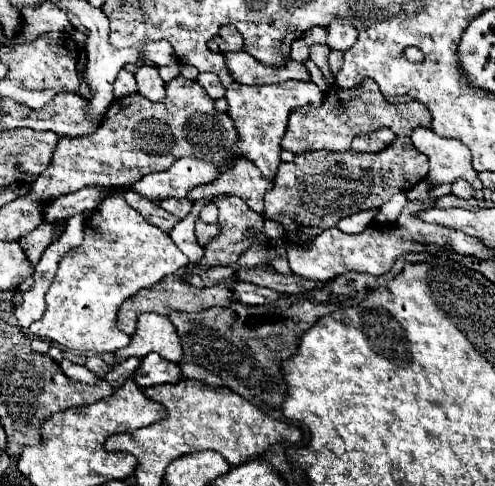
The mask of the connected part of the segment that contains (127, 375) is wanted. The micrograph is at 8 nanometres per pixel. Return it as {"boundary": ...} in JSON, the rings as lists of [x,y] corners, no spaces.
{"boundary":[[[128,358],[124,362],[120,362],[120,366],[114,366],[108,374],[106,374],[106,382],[112,388],[120,388],[124,386],[126,380],[130,380],[134,376],[134,372],[140,368],[140,358]]]}

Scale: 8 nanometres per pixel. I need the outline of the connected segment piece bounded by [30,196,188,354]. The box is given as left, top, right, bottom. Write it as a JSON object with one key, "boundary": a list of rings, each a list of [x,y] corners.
{"boundary":[[[108,196],[102,206],[98,206],[84,222],[84,240],[80,246],[66,252],[58,262],[58,272],[54,282],[46,294],[46,314],[42,320],[30,326],[30,332],[42,340],[56,342],[70,350],[102,354],[102,352],[116,352],[130,344],[130,336],[118,330],[116,314],[124,300],[136,294],[142,288],[150,288],[152,284],[160,282],[164,276],[176,272],[178,268],[188,266],[188,258],[178,250],[178,246],[164,234],[160,228],[148,224],[122,196]]]}

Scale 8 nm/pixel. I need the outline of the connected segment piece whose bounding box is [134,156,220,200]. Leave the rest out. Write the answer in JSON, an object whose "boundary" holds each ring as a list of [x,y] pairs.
{"boundary":[[[184,156],[174,162],[166,172],[148,174],[144,180],[134,184],[138,194],[150,200],[162,198],[186,198],[188,192],[200,184],[214,182],[218,178],[218,166],[200,158]]]}

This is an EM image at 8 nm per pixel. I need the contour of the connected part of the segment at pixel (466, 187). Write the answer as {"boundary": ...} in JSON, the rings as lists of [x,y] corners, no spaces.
{"boundary":[[[456,180],[454,184],[452,184],[452,194],[454,196],[458,196],[458,198],[474,198],[474,188],[466,182],[466,180]]]}

